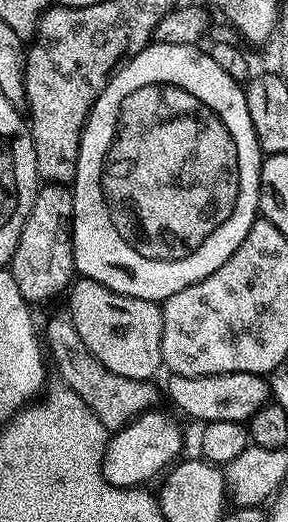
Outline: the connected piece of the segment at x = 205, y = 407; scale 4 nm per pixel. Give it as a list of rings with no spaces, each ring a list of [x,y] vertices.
[[[214,374],[213,376],[178,376],[169,375],[168,396],[172,399],[172,404],[177,408],[177,413],[185,412],[188,416],[193,416],[199,422],[238,422],[244,424],[263,405],[269,401],[267,379],[264,376],[254,374]]]

